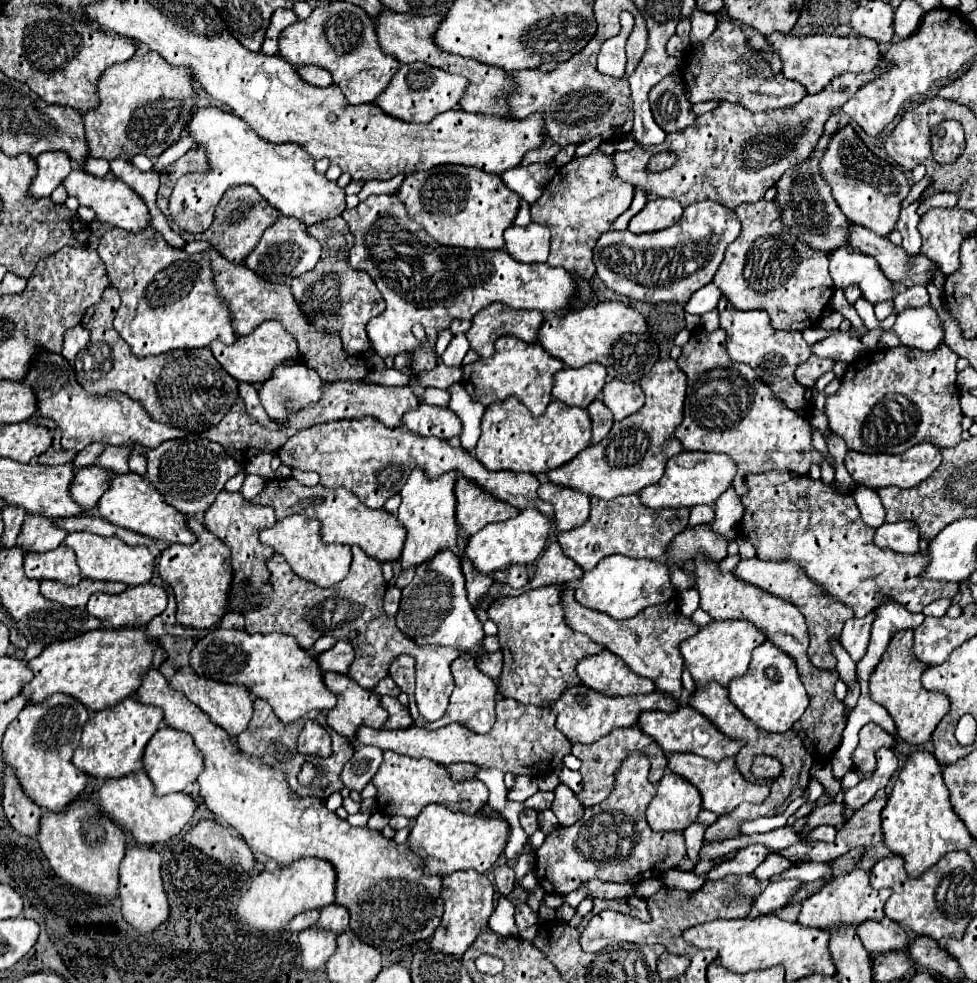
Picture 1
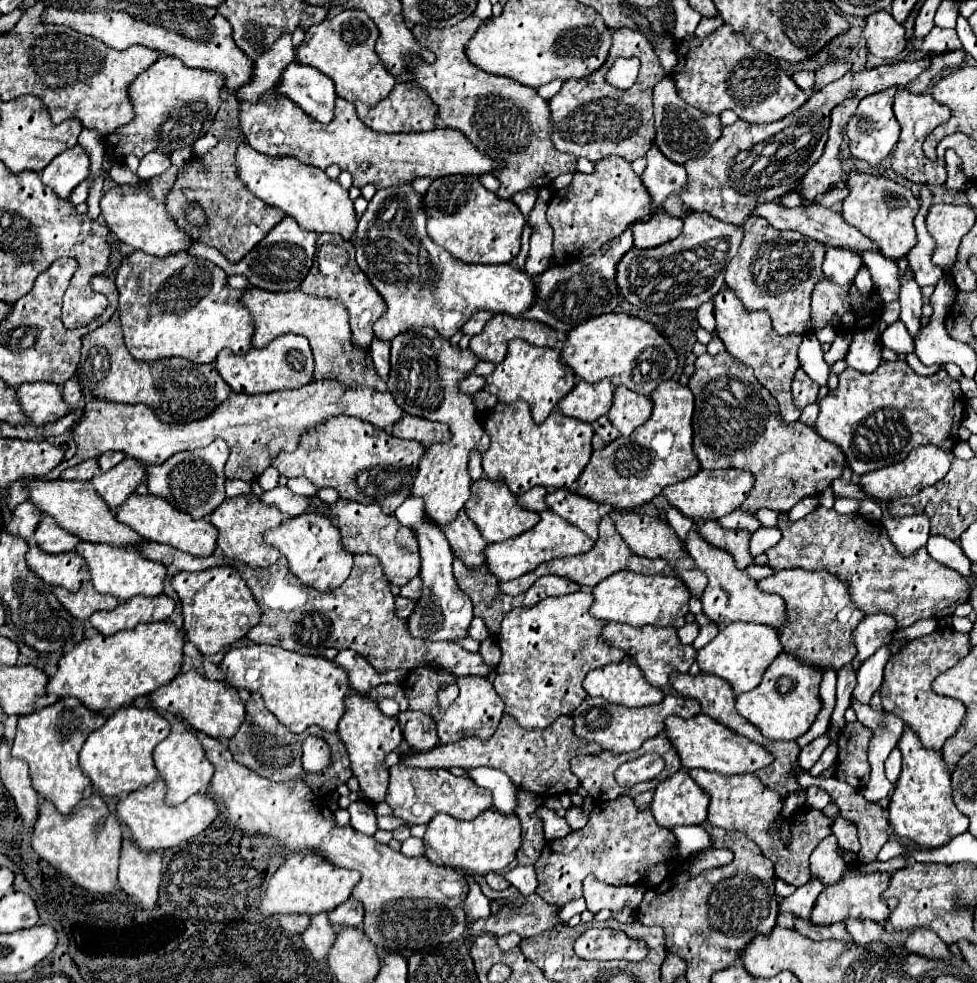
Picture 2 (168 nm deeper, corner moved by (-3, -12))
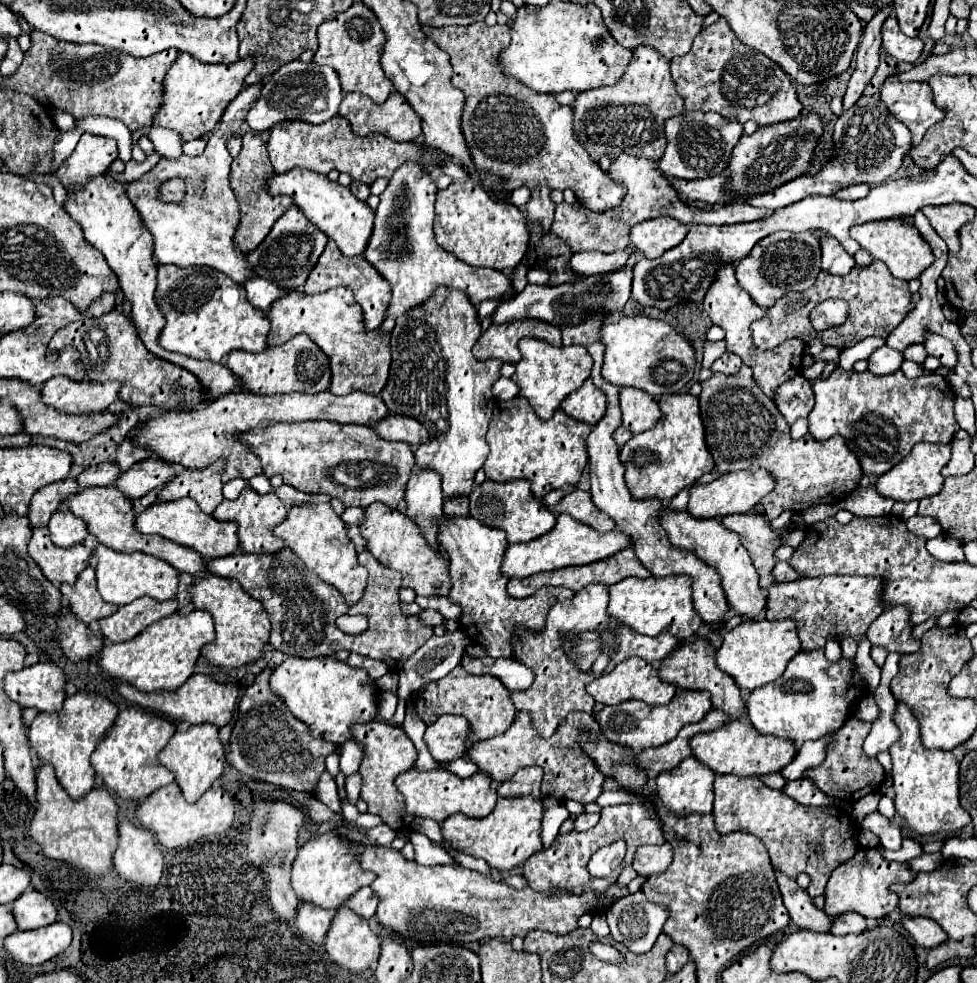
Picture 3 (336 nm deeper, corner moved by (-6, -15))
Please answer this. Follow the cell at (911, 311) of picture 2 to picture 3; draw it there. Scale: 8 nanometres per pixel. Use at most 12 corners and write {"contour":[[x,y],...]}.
{"contour":[[927,333],[923,345],[941,365],[955,367],[957,353],[945,337]]}

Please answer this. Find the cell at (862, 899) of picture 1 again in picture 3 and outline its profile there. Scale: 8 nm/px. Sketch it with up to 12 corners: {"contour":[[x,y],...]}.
{"contour":[[861,849],[825,887],[829,917],[883,919],[899,905],[907,863]]}

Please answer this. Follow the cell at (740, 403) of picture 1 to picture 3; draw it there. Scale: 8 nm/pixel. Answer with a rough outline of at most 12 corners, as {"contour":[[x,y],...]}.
{"contour":[[743,365],[701,383],[719,473],[767,469],[769,521],[851,493],[863,473],[835,435],[793,443]]}

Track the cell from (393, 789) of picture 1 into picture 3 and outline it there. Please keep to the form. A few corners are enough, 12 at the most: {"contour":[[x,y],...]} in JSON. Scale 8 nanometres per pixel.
{"contour":[[409,769],[395,779],[411,815],[487,817],[491,777]]}

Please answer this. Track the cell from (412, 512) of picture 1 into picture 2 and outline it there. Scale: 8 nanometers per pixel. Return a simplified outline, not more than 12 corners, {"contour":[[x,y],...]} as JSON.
{"contour":[[434,328],[392,338],[386,378],[412,416],[450,426],[430,444],[412,494],[446,526],[470,498],[470,454],[486,452],[478,364]]}

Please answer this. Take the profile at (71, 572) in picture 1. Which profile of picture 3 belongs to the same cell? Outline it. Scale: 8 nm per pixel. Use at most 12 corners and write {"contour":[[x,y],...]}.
{"contour":[[33,529],[29,555],[51,583],[71,585],[91,563],[83,543],[61,549]]}

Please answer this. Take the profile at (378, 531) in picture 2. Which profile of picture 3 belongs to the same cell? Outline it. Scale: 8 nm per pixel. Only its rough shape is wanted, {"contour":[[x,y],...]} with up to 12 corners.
{"contour":[[371,503],[367,549],[417,595],[447,595],[449,559],[399,509]]}

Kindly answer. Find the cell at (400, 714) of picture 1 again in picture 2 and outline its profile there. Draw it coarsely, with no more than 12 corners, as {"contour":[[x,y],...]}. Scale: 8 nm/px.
{"contour":[[400,712],[404,740],[416,750],[440,744],[436,722],[422,712]]}

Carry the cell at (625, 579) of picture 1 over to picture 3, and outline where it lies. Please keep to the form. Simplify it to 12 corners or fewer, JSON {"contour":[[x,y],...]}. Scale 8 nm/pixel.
{"contour":[[627,577],[607,613],[643,635],[701,627],[691,579]]}

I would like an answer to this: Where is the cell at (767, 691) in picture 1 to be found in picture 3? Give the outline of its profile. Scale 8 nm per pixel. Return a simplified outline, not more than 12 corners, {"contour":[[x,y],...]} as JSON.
{"contour":[[799,651],[749,695],[763,735],[805,743],[865,695],[853,663]]}

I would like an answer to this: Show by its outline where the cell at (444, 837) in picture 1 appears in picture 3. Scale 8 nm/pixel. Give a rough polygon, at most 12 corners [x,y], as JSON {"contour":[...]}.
{"contour":[[499,799],[441,825],[455,851],[511,871],[541,849],[543,805]]}

